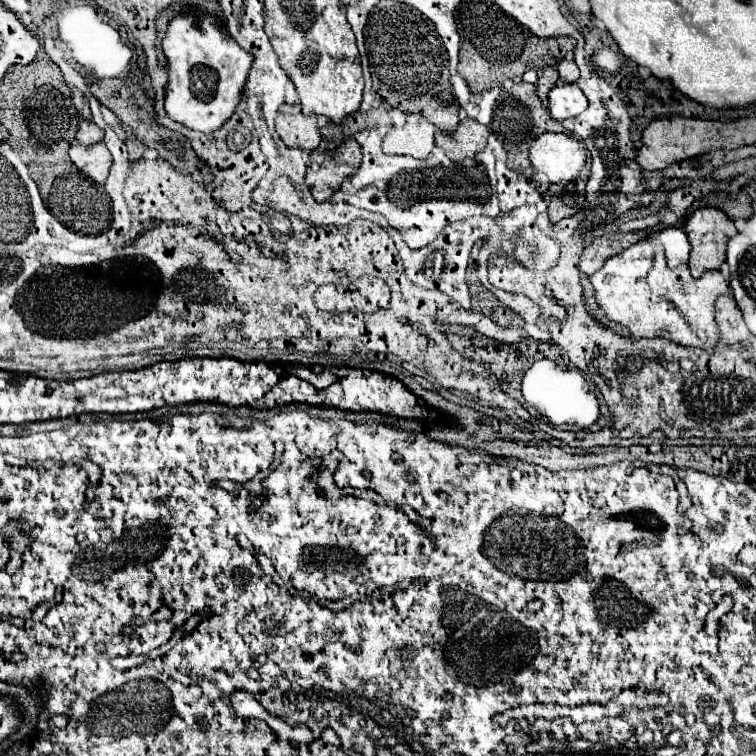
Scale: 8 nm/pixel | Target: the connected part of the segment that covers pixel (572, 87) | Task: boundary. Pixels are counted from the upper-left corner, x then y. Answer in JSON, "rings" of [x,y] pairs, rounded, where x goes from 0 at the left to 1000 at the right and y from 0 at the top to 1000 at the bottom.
{"rings":[[[735,111],[725,124],[725,146],[733,159],[743,161],[770,151],[778,143],[778,132],[765,111]]]}

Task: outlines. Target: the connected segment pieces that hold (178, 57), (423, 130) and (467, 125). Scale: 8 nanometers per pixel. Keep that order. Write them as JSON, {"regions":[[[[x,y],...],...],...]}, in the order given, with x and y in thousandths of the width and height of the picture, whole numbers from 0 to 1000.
{"regions":[[[[257,13],[241,16],[225,26],[220,50],[214,56],[214,66],[222,77],[222,98],[225,98],[220,111],[220,132],[217,132],[220,151],[230,161],[238,161],[251,172],[262,172],[270,177],[294,169],[294,164],[310,151],[320,130],[320,119],[333,87],[333,74],[325,66],[320,66],[302,45],[294,42],[283,21],[275,21],[270,16],[257,16]]],[[[540,151],[534,169],[516,169],[505,188],[508,204],[534,204],[545,209],[566,209],[574,196],[579,169],[556,151]]],[[[616,156],[606,164],[601,177],[579,177],[577,193],[582,193],[590,206],[608,217],[614,209],[627,209],[635,198],[640,198],[646,185],[646,169],[624,156]]]]}

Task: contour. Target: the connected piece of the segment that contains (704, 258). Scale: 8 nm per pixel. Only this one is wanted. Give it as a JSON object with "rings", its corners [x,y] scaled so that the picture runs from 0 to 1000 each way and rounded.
{"rings":[[[926,275],[905,296],[915,333],[913,333],[913,360],[926,368],[937,357],[952,357],[960,344],[960,323],[974,312],[971,294],[955,283],[950,275]]]}

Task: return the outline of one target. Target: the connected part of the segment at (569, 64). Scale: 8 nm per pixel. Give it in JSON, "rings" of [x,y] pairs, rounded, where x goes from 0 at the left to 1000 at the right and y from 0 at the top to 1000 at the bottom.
{"rings":[[[746,77],[738,85],[738,98],[741,98],[741,108],[762,108],[767,103],[767,93],[765,93],[762,82],[754,77]]]}

